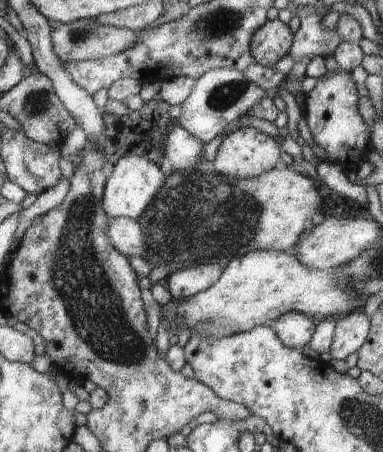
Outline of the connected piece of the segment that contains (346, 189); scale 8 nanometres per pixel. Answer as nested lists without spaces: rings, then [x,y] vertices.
[[[322,162],[317,168],[319,178],[329,191],[335,191],[340,196],[346,195],[360,206],[366,205],[367,192],[363,185],[349,181],[347,174],[340,171],[340,165]]]

